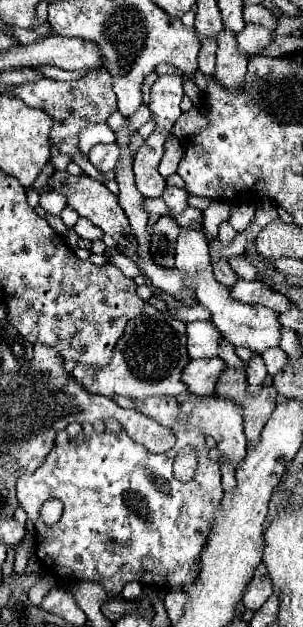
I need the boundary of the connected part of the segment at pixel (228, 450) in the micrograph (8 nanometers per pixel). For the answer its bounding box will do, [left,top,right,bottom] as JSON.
[182,396,246,464]

